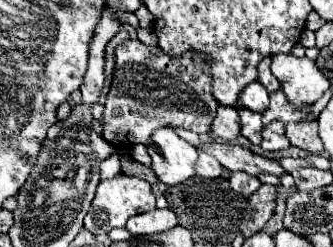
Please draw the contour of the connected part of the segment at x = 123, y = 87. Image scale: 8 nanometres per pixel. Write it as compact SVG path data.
M129 39L115 49L115 61L117 65L113 73L113 83L107 93L105 115L101 119L103 137L113 147L129 149L129 145L135 145L135 143L147 145L149 133L153 133L153 129L157 127L167 127L167 125L183 127L193 133L209 133L211 121L215 117L219 103L211 97L211 75L201 55L185 53L181 57L169 57L157 45L149 47L149 45L143 45L139 39Z

